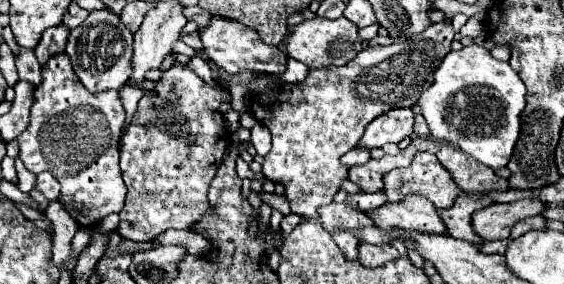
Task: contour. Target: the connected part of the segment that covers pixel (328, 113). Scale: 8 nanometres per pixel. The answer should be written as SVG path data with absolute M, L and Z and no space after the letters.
M444 19L404 43L368 47L344 67L312 69L304 83L276 85L250 99L252 115L272 133L272 149L264 157L262 173L286 187L292 213L304 219L318 219L318 209L334 199L340 183L348 177L340 157L360 141L366 125L378 115L418 103L428 75L432 83L434 71L450 51L454 35L452 21Z

